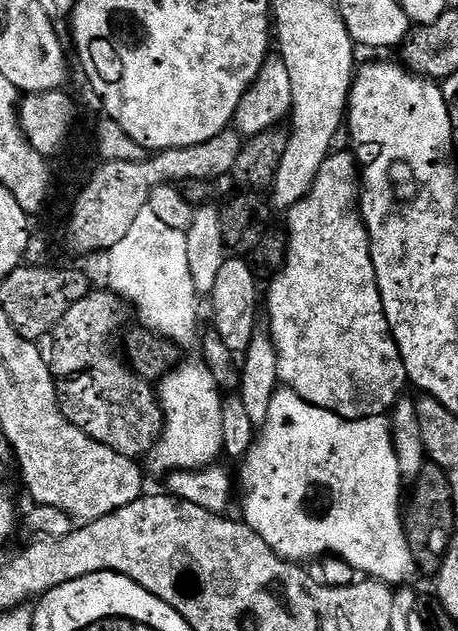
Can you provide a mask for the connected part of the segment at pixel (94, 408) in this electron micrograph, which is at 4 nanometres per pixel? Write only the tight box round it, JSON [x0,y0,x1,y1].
[47,291,165,459]

